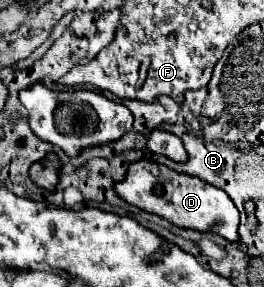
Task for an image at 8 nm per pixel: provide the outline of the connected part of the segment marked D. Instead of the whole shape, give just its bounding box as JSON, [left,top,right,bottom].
[114,159,238,241]

